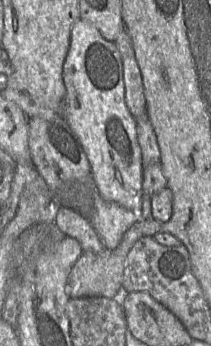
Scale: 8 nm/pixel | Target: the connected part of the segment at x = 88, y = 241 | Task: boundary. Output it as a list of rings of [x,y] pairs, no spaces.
[[[66,206],[54,207],[54,224],[67,236],[76,239],[83,252],[100,253],[105,248],[87,217]]]

